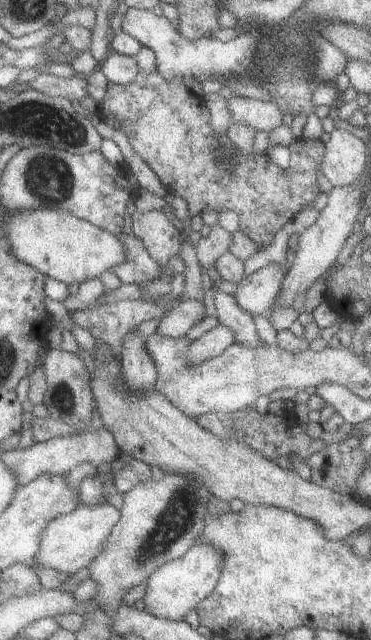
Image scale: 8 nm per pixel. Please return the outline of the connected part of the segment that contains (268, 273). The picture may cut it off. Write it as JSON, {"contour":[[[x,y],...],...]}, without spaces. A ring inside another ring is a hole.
{"contour":[[[289,261],[271,262],[245,276],[232,295],[235,303],[251,315],[266,315],[274,307]]]}

